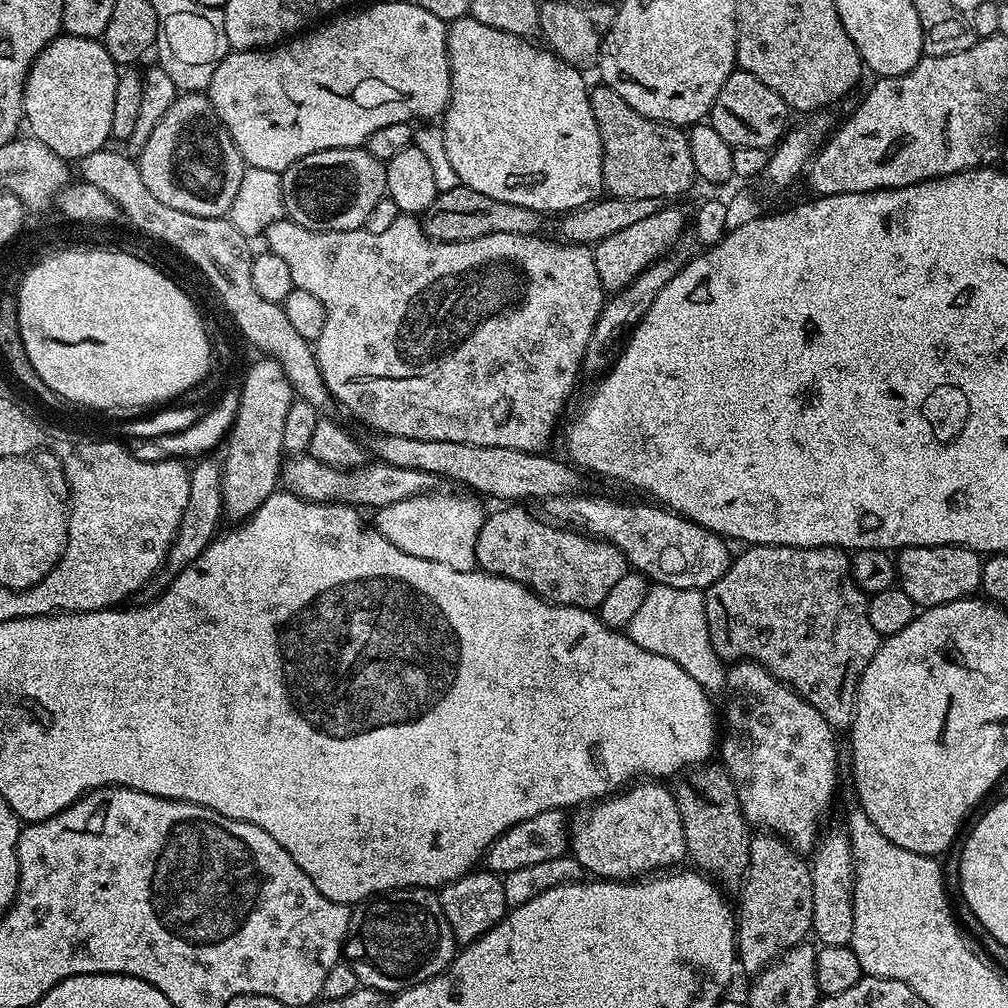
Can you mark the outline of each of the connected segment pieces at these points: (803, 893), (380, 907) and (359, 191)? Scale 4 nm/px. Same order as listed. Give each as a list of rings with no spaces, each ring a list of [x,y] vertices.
[[[764,830],[753,835],[748,845],[748,873],[738,892],[740,908],[738,904],[736,947],[739,967],[751,974],[759,974],[786,950],[805,943],[812,930],[814,890],[809,861],[781,836]]]
[[[395,888],[393,892],[382,892],[379,896],[369,896],[367,900],[363,901],[362,908],[365,908],[364,916],[357,915],[355,917],[348,938],[344,942],[343,955],[350,961],[354,974],[357,975],[359,983],[363,985],[363,987],[372,988],[374,991],[381,994],[404,992],[407,988],[413,988],[422,982],[426,982],[430,978],[434,978],[438,974],[442,974],[448,969],[448,965],[451,964],[452,960],[456,957],[458,951],[457,938],[450,930],[450,922],[446,922],[446,914],[440,912],[440,898],[433,889]]]
[[[364,146],[306,154],[280,173],[284,216],[311,232],[362,228],[370,210],[387,193],[384,166],[385,161],[374,158]]]

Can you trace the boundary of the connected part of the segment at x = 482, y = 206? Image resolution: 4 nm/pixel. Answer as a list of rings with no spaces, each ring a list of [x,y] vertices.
[[[457,186],[454,190],[437,192],[434,202],[422,214],[424,233],[430,240],[442,242],[466,242],[470,238],[482,238],[486,234],[522,234],[537,235],[541,230],[541,213],[526,206],[514,206],[510,202],[498,202],[478,190]]]

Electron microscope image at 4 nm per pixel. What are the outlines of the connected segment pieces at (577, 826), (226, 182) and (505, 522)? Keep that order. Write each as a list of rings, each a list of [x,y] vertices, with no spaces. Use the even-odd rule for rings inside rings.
[[[636,782],[605,799],[577,807],[571,813],[568,825],[570,856],[588,871],[585,873],[602,880],[634,880],[683,865],[680,863],[688,856],[686,834],[673,789],[664,784],[667,783]]]
[[[203,91],[177,95],[174,106],[154,126],[150,142],[138,154],[138,163],[146,190],[158,202],[198,218],[224,218],[231,213],[234,194],[238,194],[246,167],[238,146],[220,125]]]
[[[500,506],[496,513],[485,515],[484,525],[478,534],[478,542],[476,546],[476,562],[479,571],[489,572],[491,576],[505,576],[519,584],[526,584],[531,592],[536,592],[544,600],[550,601],[552,604],[565,604],[566,606],[574,606],[575,608],[586,608],[589,610],[599,609],[602,598],[606,598],[606,594],[610,594],[610,589],[618,583],[618,578],[622,578],[630,570],[628,559],[617,550],[613,544],[608,544],[605,540],[597,540],[590,536],[585,536],[582,532],[574,532],[571,528],[559,527],[547,519],[541,518],[539,515],[531,516],[524,509],[524,506]]]

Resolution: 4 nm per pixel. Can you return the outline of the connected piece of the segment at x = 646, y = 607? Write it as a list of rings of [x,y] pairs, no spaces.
[[[658,584],[649,587],[642,606],[638,606],[634,618],[630,618],[626,629],[626,635],[633,640],[642,650],[650,650],[650,654],[662,654],[662,658],[670,658],[670,662],[678,662],[698,686],[702,686],[709,694],[723,693],[726,688],[726,664],[718,658],[714,646],[710,642],[710,630],[706,626],[706,606],[704,605],[704,593],[699,588],[675,588]]]

